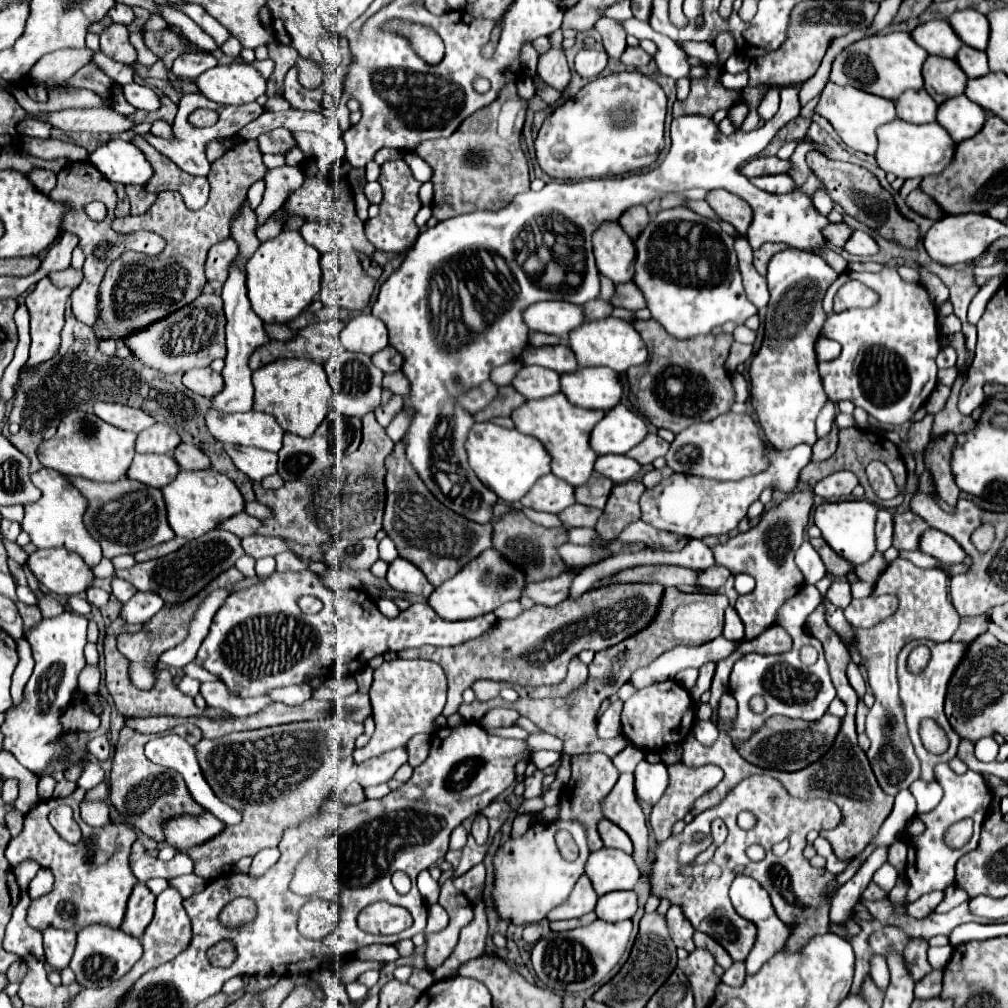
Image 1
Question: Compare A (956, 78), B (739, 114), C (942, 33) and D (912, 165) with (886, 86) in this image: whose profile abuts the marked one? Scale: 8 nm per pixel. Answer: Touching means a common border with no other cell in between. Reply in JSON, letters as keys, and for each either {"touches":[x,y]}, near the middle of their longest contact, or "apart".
{"A":{"touches":[921,71]},"B":"apart","C":{"touches":[919,44]},"D":"apart"}

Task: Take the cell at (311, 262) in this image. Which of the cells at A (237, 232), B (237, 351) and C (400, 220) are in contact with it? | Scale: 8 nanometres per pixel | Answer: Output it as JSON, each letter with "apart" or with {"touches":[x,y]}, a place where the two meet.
{"A":{"touches":[251,256]},"B":{"touches":[249,299]},"C":"apart"}

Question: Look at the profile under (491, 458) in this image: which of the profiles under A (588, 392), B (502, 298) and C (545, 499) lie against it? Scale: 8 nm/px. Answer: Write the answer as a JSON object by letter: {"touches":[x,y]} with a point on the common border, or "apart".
{"A":"apart","B":{"touches":[471,467]},"C":{"touches":[532,486]}}

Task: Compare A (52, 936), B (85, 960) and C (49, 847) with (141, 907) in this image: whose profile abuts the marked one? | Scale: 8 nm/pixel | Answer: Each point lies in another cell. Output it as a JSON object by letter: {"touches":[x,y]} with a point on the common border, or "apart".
{"A":"apart","B":{"touches":[129,934]},"C":{"touches":[127,903]}}

